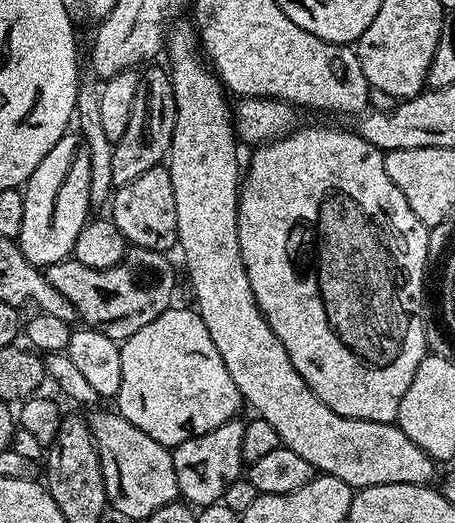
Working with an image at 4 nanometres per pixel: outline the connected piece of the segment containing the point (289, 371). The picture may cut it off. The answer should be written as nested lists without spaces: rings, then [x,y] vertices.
[[[183,23],[175,24],[173,28],[169,30],[164,46],[165,56],[170,56],[168,72],[174,84],[174,98],[176,99],[176,111],[178,112],[178,118],[174,124],[172,143],[170,144],[170,156],[168,158],[168,168],[172,175],[172,195],[176,195],[177,248],[179,250],[182,249],[182,257],[186,260],[186,273],[190,276],[190,289],[194,292],[195,303],[193,302],[193,304],[196,306],[196,312],[200,315],[200,319],[204,319],[204,327],[208,327],[208,335],[212,335],[212,343],[216,343],[216,351],[220,351],[220,359],[224,359],[224,367],[228,367],[228,375],[232,375],[232,383],[236,383],[243,402],[245,402],[249,408],[251,405],[251,407],[255,409],[253,412],[257,414],[257,416],[263,417],[263,419],[276,430],[276,435],[280,435],[280,439],[282,440],[281,448],[296,451],[296,455],[301,455],[304,459],[308,459],[308,463],[312,463],[312,467],[319,474],[340,479],[344,483],[348,483],[350,488],[355,491],[367,489],[368,487],[391,485],[392,483],[430,485],[431,482],[433,482],[434,468],[436,468],[434,458],[429,457],[424,451],[420,451],[420,447],[416,447],[416,443],[412,443],[412,439],[408,439],[408,435],[404,435],[404,431],[400,431],[397,424],[387,423],[385,421],[365,421],[364,419],[352,419],[344,415],[336,415],[336,411],[332,411],[332,407],[328,407],[324,404],[312,391],[312,387],[308,387],[308,383],[304,383],[304,379],[300,379],[296,367],[292,367],[292,359],[288,359],[288,351],[284,351],[284,343],[280,343],[280,339],[276,339],[276,331],[272,331],[272,327],[266,322],[265,315],[260,311],[260,307],[252,295],[252,283],[248,283],[248,271],[244,267],[244,259],[240,251],[240,235],[238,234],[238,195],[240,192],[238,149],[240,150],[240,142],[234,131],[232,101],[229,101],[231,98],[228,96],[228,90],[226,86],[219,81],[217,73],[215,73],[213,68],[200,56],[200,42],[195,26],[190,23],[187,23],[187,25],[182,24]]]

